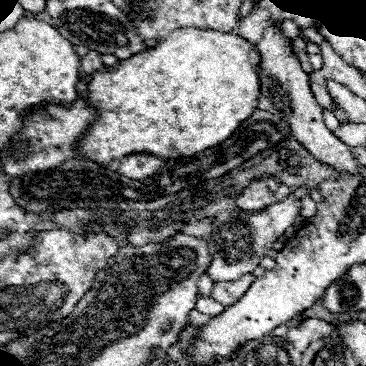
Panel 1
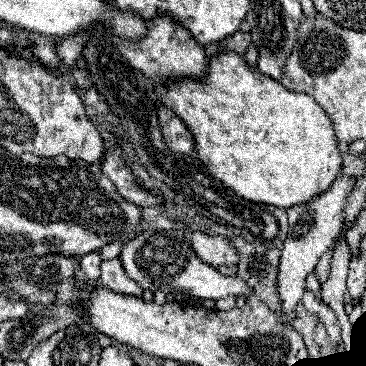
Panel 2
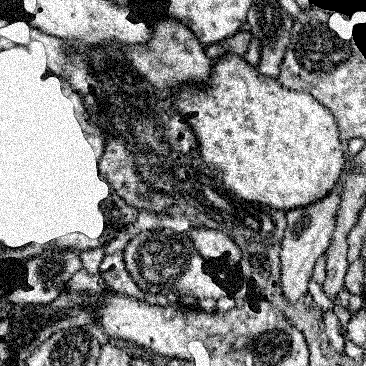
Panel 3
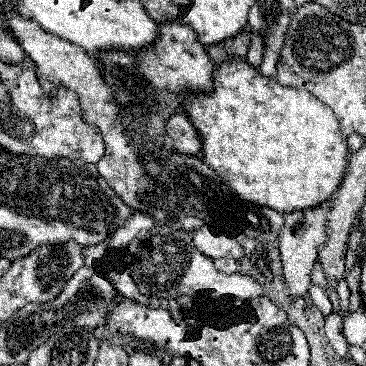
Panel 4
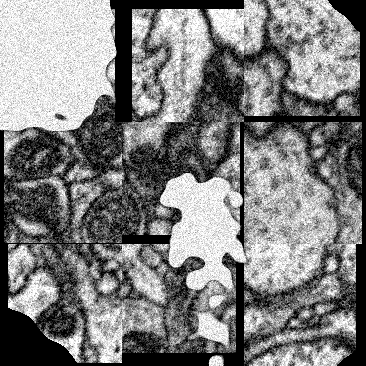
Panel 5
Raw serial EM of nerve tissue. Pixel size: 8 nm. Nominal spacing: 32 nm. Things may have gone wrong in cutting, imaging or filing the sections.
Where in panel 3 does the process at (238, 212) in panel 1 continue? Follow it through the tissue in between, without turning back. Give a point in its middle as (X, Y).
(161, 261)

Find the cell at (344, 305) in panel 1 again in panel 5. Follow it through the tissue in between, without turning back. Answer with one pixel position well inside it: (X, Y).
(63, 337)

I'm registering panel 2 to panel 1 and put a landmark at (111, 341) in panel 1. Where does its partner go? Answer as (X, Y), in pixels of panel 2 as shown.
(11, 203)

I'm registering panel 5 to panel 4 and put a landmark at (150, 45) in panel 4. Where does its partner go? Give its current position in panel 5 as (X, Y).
(244, 52)

